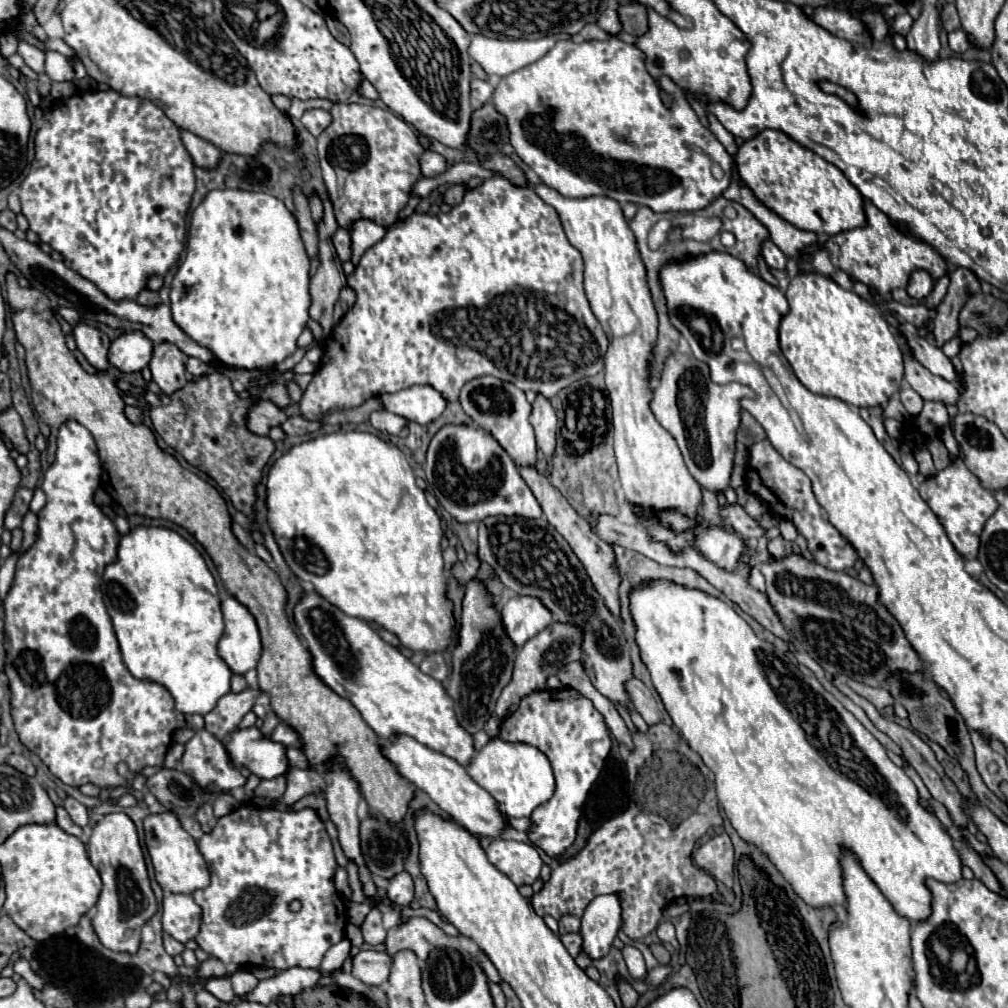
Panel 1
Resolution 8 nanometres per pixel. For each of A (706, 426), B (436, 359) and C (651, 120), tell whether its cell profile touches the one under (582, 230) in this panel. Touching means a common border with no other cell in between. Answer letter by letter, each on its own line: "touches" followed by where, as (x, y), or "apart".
A: touches (674, 439)
B: touches (583, 270)
C: touches (579, 197)

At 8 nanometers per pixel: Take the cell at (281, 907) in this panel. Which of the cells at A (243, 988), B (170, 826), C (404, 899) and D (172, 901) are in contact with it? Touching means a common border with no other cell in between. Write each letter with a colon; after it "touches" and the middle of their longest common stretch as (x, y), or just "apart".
A: touches (242, 967)
B: touches (206, 864)
C: apart
D: touches (201, 914)

